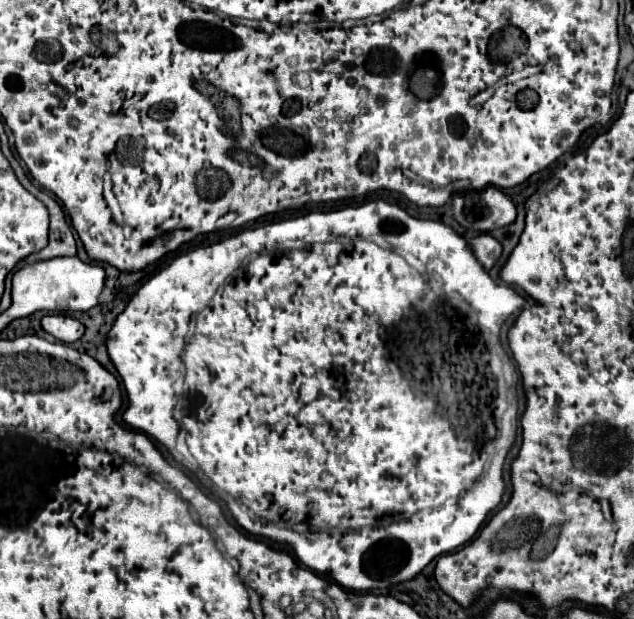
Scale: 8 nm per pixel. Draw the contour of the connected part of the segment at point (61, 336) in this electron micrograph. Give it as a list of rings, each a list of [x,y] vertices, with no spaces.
[[[48,314],[40,320],[40,324],[42,324],[44,332],[52,334],[56,340],[60,340],[64,344],[76,342],[84,334],[84,326],[76,318],[70,318],[64,314]]]

